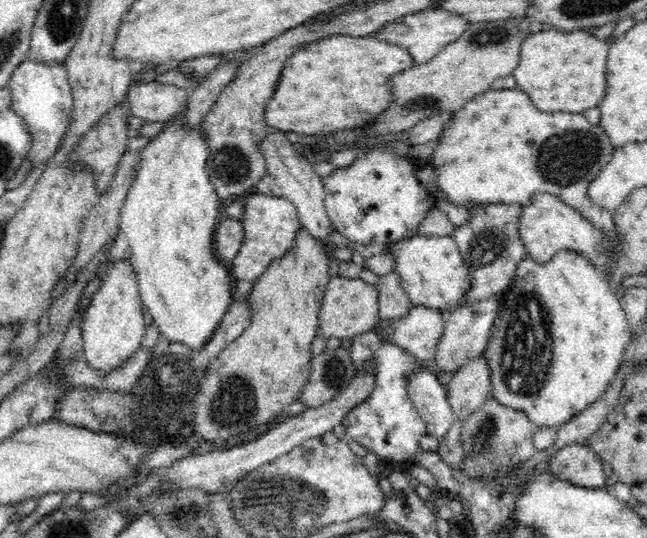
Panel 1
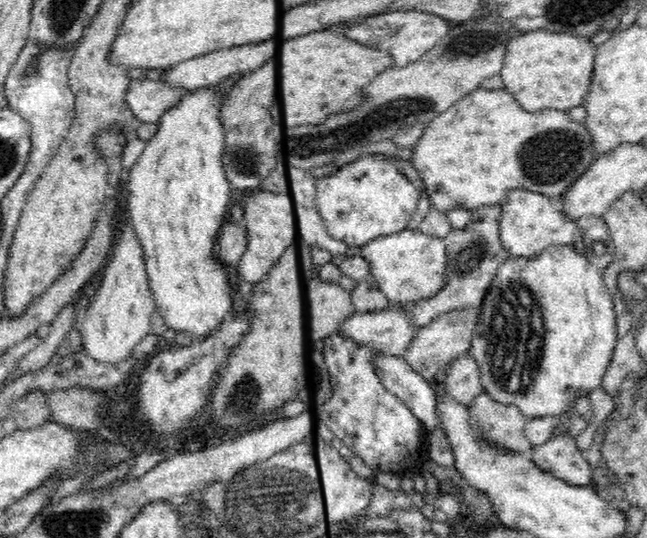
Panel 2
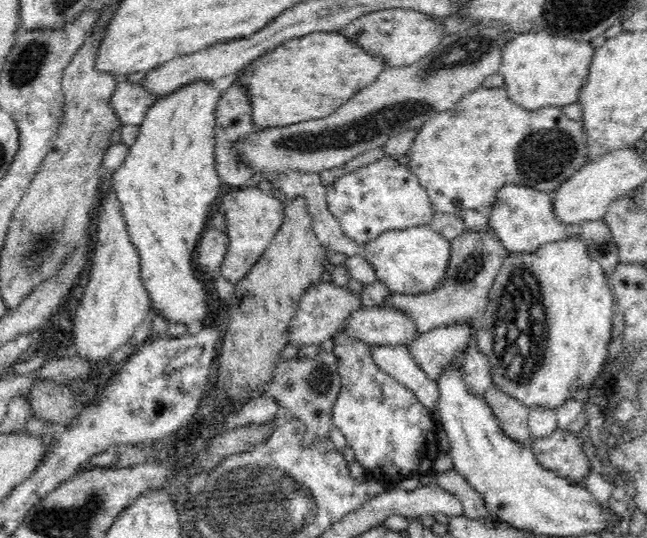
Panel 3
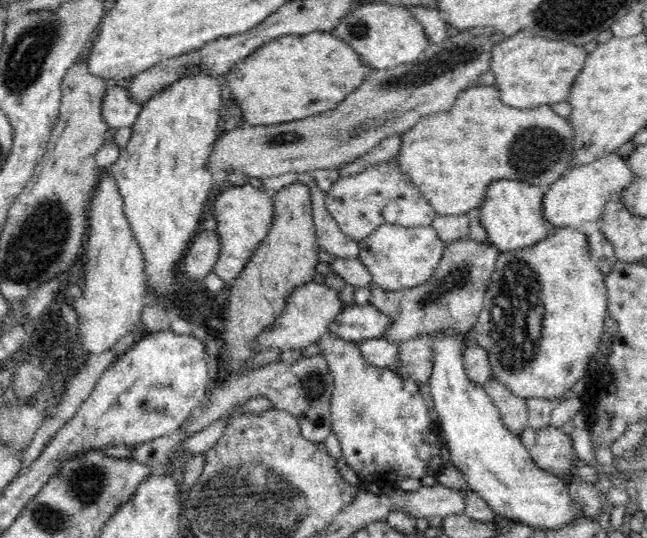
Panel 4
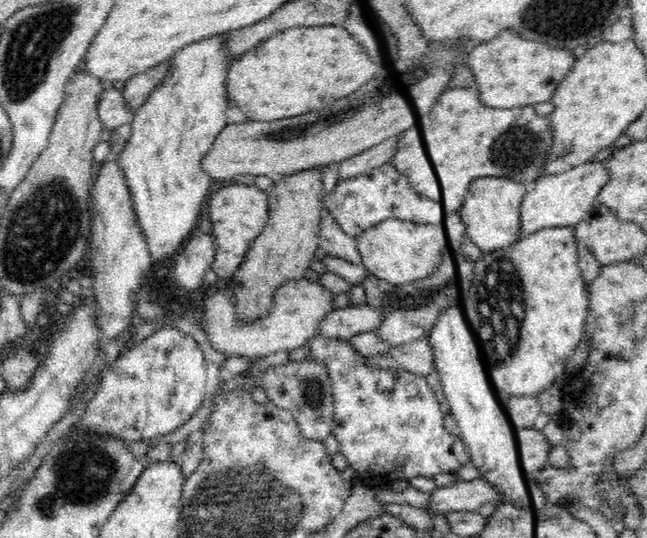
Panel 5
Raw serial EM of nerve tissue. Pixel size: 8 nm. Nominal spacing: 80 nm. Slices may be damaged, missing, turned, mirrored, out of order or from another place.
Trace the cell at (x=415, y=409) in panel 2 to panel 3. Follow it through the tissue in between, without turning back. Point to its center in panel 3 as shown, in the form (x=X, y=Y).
(x=395, y=360)

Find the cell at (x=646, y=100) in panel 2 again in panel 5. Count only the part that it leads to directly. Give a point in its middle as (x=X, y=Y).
(x=605, y=91)

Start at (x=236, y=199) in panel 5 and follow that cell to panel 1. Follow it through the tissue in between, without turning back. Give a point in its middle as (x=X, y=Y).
(x=270, y=224)

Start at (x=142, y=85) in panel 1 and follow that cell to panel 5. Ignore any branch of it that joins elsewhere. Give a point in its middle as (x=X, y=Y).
(x=114, y=112)

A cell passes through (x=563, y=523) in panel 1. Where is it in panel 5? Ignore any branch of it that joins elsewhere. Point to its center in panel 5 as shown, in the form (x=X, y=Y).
(x=499, y=447)

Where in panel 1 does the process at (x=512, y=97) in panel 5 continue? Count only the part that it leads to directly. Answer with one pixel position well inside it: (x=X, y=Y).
(x=561, y=71)

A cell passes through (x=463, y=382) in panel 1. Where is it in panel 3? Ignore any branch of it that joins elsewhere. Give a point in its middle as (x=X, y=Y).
(x=475, y=367)

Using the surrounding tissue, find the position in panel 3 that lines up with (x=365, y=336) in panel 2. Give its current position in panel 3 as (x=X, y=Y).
(x=383, y=335)

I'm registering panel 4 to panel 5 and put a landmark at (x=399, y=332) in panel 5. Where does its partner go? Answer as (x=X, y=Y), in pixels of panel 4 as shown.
(x=389, y=335)

